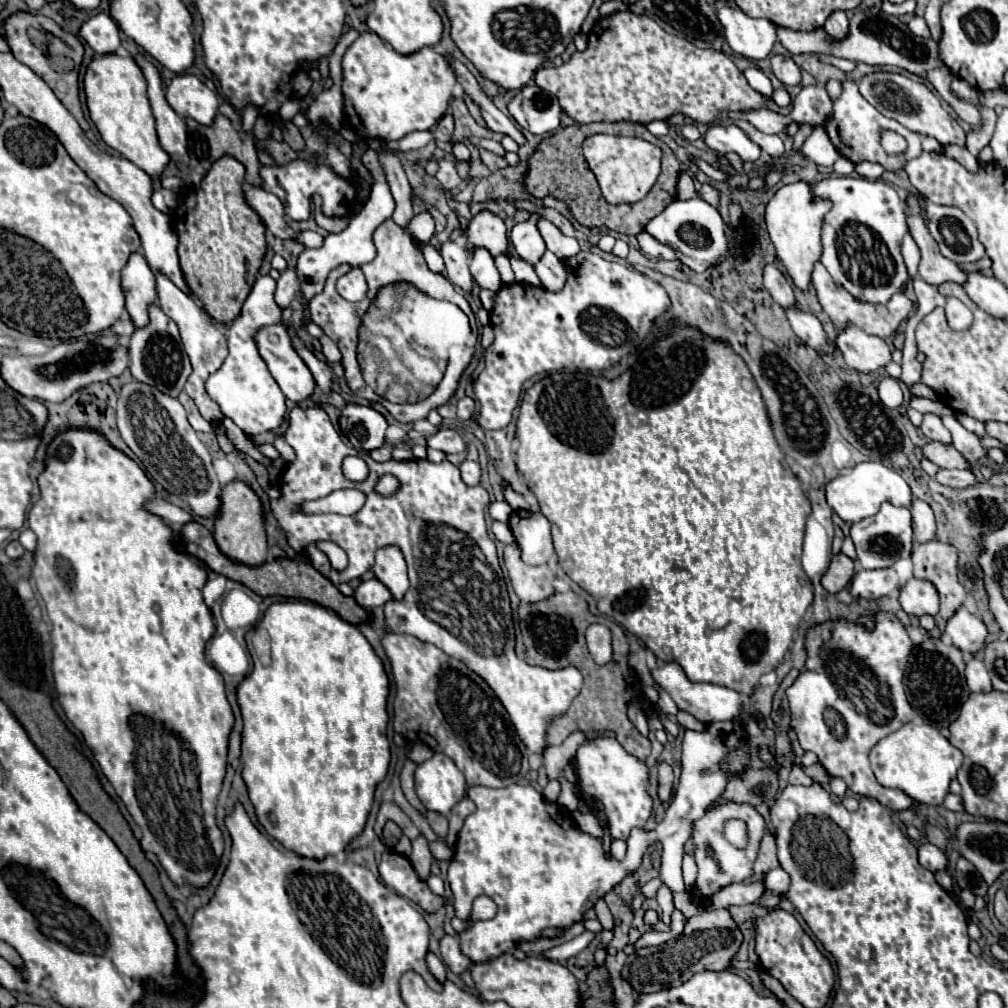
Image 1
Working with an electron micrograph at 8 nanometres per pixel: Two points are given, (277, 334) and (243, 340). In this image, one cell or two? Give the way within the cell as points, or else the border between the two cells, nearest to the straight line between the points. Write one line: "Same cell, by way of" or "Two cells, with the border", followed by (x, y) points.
Two cells, with the border (282, 310), (281, 321), (275, 323), (275, 325), (262, 326), (254, 334), (254, 344), (257, 344), (259, 355), (267, 364), (272, 376)

